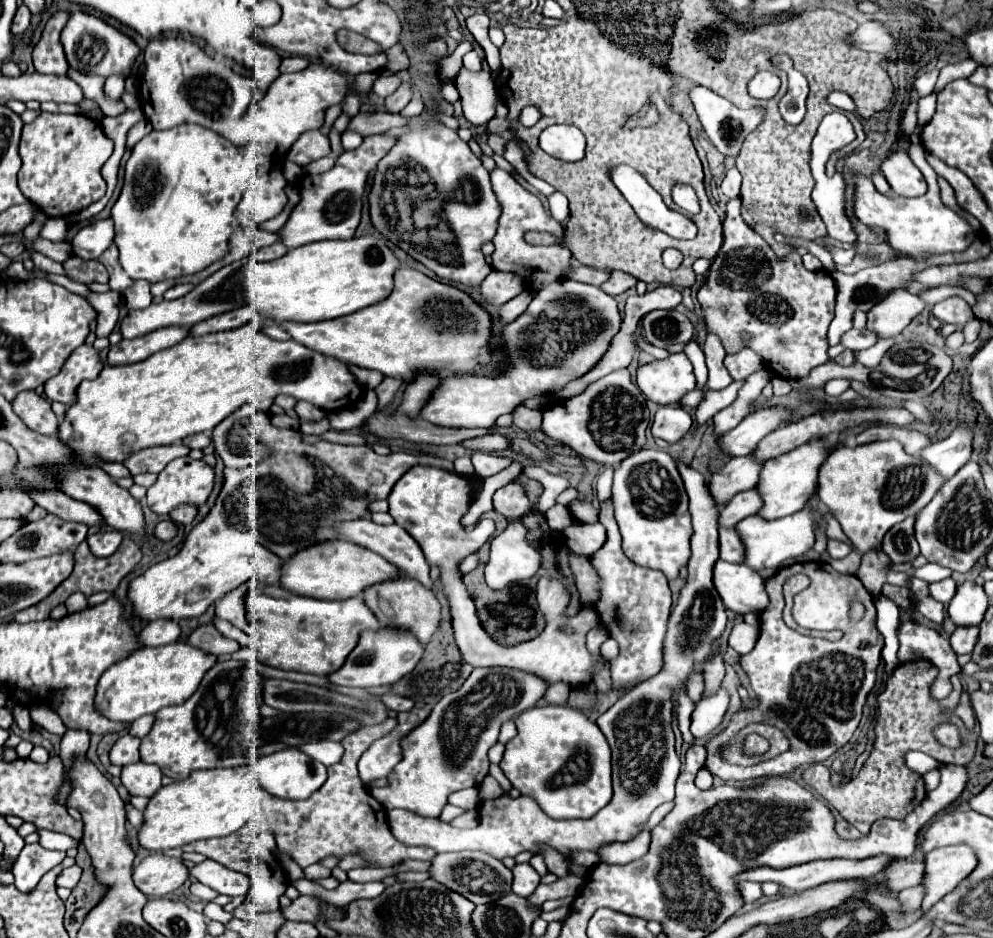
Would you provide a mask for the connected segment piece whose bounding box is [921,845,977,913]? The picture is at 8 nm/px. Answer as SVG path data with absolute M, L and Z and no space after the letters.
M953 845L943 849L933 849L925 855L925 873L923 873L923 901L921 909L923 913L929 913L929 909L951 889L959 885L971 869L975 869L977 861L971 849L967 845Z

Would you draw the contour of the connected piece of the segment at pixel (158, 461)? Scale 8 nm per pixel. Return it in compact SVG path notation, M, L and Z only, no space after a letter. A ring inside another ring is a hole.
M173 443L173 445L165 445L165 447L149 447L143 451L133 453L127 461L125 467L131 471L131 475L137 473L159 473L165 469L165 465L177 457L183 457L189 453L189 447L181 445L181 443Z

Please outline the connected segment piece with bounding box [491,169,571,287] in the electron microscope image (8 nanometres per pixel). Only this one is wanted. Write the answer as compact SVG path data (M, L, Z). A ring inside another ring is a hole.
M503 169L491 171L491 183L493 183L493 191L503 207L503 213L499 217L497 235L493 237L493 245L495 245L495 251L491 255L493 269L519 273L519 275L523 275L523 279L527 283L537 283L539 287L545 287L545 285L561 279L565 275L565 271L569 267L569 259L571 259L571 251L563 245L561 224L545 213L537 195L533 195L525 187L521 187L507 171L503 171ZM527 231L547 231L547 233L555 235L559 241L553 245L529 245L523 239L523 235ZM535 279L541 279L541 281L535 281Z

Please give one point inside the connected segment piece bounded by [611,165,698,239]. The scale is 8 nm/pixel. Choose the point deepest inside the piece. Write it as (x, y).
(646, 202)

